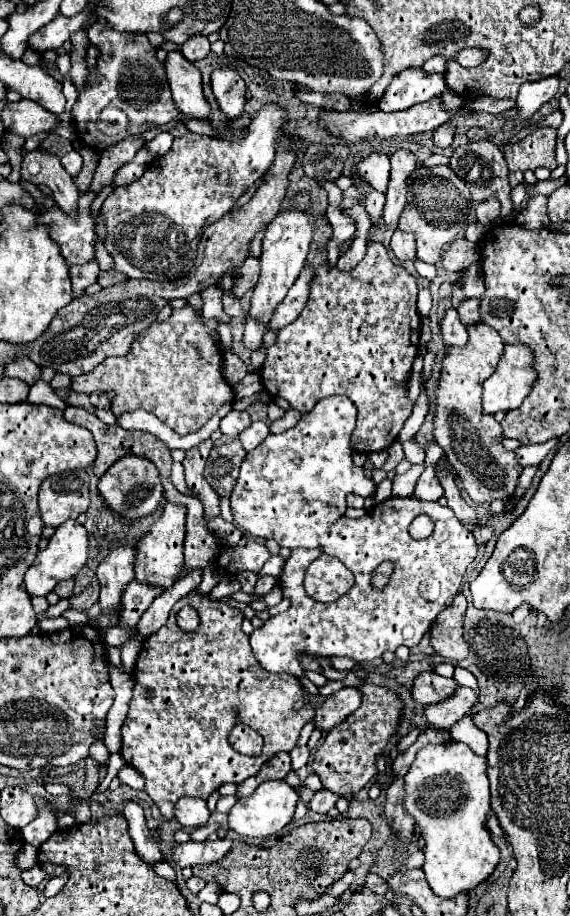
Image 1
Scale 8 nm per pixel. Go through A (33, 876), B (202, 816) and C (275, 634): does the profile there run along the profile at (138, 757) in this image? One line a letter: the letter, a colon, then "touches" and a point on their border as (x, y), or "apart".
A: apart
B: touches (186, 796)
C: touches (263, 667)

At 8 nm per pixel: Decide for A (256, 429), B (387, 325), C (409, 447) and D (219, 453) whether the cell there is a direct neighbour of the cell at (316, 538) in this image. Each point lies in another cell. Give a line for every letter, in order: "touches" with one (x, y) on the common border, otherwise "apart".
A: touches (259, 443)
B: touches (352, 403)
C: apart
D: touches (238, 474)

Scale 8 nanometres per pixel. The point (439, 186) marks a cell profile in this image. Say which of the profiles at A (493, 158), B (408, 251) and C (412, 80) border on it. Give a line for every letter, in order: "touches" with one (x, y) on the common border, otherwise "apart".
A: touches (464, 183)
B: touches (414, 237)
C: apart

